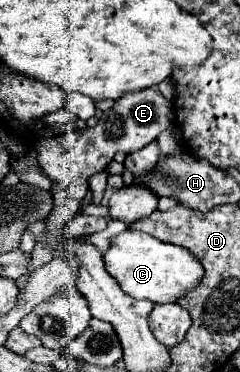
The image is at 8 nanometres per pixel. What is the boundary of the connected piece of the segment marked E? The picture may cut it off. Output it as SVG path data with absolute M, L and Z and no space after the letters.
M145 89L141 93L127 93L125 97L117 99L115 107L105 111L103 117L95 127L85 129L73 129L63 135L55 135L49 139L39 141L37 145L37 161L45 175L51 179L53 187L53 201L55 207L47 217L47 233L43 235L45 241L39 241L33 249L33 269L41 267L43 263L51 261L53 251L57 249L61 237L63 237L63 225L75 217L81 209L83 197L89 193L87 181L91 175L105 171L105 167L113 161L115 153L133 153L137 149L143 149L145 145L153 143L169 125L173 119L173 103L165 99L155 89Z

